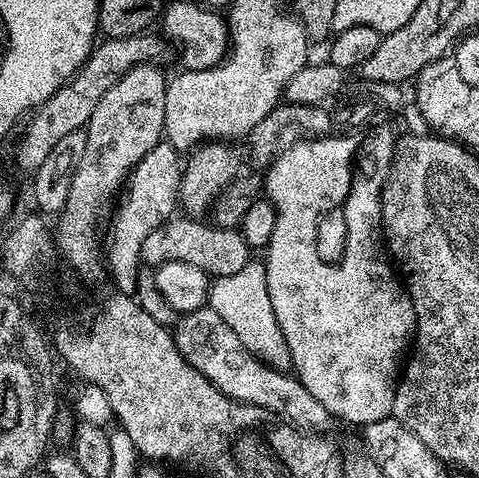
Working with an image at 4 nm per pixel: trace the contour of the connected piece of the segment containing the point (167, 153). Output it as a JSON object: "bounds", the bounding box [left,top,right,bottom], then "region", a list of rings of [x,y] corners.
{"bounds":[104,140,183,295],"region":[[[163,140],[152,148],[152,152],[148,152],[148,156],[144,156],[144,160],[140,160],[140,164],[134,166],[126,179],[126,185],[109,215],[110,231],[104,234],[104,266],[108,274],[110,270],[113,289],[117,293],[135,295],[138,267],[143,265],[144,239],[155,228],[160,228],[160,224],[175,217],[179,209],[178,193],[183,165],[183,155],[175,150],[172,143]]]}

